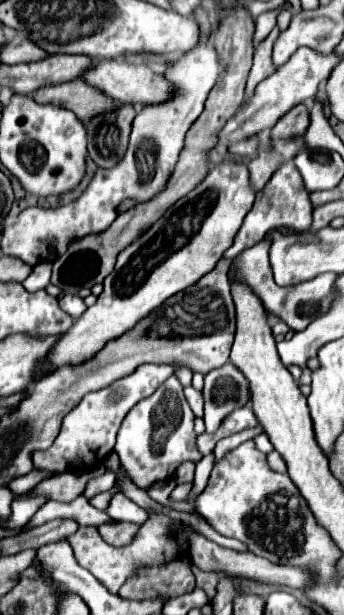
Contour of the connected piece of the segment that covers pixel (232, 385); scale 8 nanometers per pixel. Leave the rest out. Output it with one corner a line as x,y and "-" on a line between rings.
231,364
211,370
205,374
205,426
207,432
215,432
223,418
235,408
249,404
249,384
247,378

